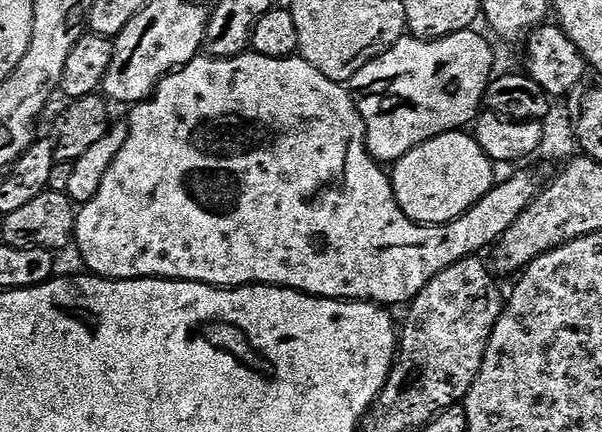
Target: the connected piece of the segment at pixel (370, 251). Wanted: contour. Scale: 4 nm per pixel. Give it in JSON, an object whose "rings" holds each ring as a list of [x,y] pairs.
{"rings":[[[247,51],[241,53],[239,57],[229,57],[228,59],[220,59],[219,57],[208,57],[199,55],[193,61],[189,61],[182,68],[169,73],[165,79],[158,84],[158,88],[150,94],[144,101],[139,101],[137,105],[129,110],[130,121],[128,120],[128,128],[126,130],[126,138],[124,145],[120,147],[120,153],[116,155],[116,159],[112,159],[112,167],[108,167],[108,175],[104,175],[104,183],[100,183],[100,191],[96,191],[96,195],[87,205],[81,206],[77,210],[78,222],[74,228],[74,239],[76,242],[76,250],[82,256],[82,261],[87,265],[89,272],[96,277],[106,277],[109,281],[134,281],[137,277],[161,277],[167,281],[199,281],[201,285],[216,285],[219,287],[237,287],[240,285],[278,285],[281,289],[295,289],[301,293],[307,293],[313,297],[327,297],[333,301],[372,301],[375,305],[383,307],[395,307],[394,305],[405,306],[420,295],[420,291],[424,291],[424,287],[428,287],[428,283],[432,283],[432,279],[436,279],[436,275],[440,275],[440,271],[448,271],[448,267],[452,267],[452,263],[460,263],[465,257],[472,257],[481,254],[481,249],[489,250],[498,244],[499,239],[504,235],[504,231],[508,231],[508,227],[512,227],[512,223],[516,223],[516,219],[533,203],[535,197],[540,192],[540,184],[530,173],[514,173],[507,181],[499,180],[494,188],[487,191],[466,213],[461,213],[459,217],[454,217],[448,223],[443,225],[420,225],[413,221],[408,215],[404,215],[404,211],[400,207],[400,203],[394,194],[394,186],[391,178],[388,176],[381,164],[375,161],[374,156],[366,149],[366,128],[364,127],[364,119],[360,115],[358,105],[347,86],[341,81],[333,81],[328,79],[328,75],[320,75],[320,71],[316,71],[316,67],[312,67],[312,63],[303,61],[301,56],[295,55],[285,57],[284,59],[268,59],[264,55]]]}

